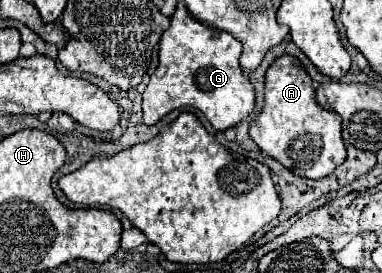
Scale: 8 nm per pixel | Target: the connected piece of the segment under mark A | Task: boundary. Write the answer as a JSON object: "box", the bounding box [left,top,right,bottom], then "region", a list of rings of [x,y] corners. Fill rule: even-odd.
{"box":[249,55,345,179],"region":[[[283,55],[267,69],[265,105],[249,127],[251,139],[269,157],[277,159],[295,175],[307,179],[323,179],[345,161],[345,143],[341,139],[341,117],[321,109],[315,101],[313,81],[303,65]]]}

